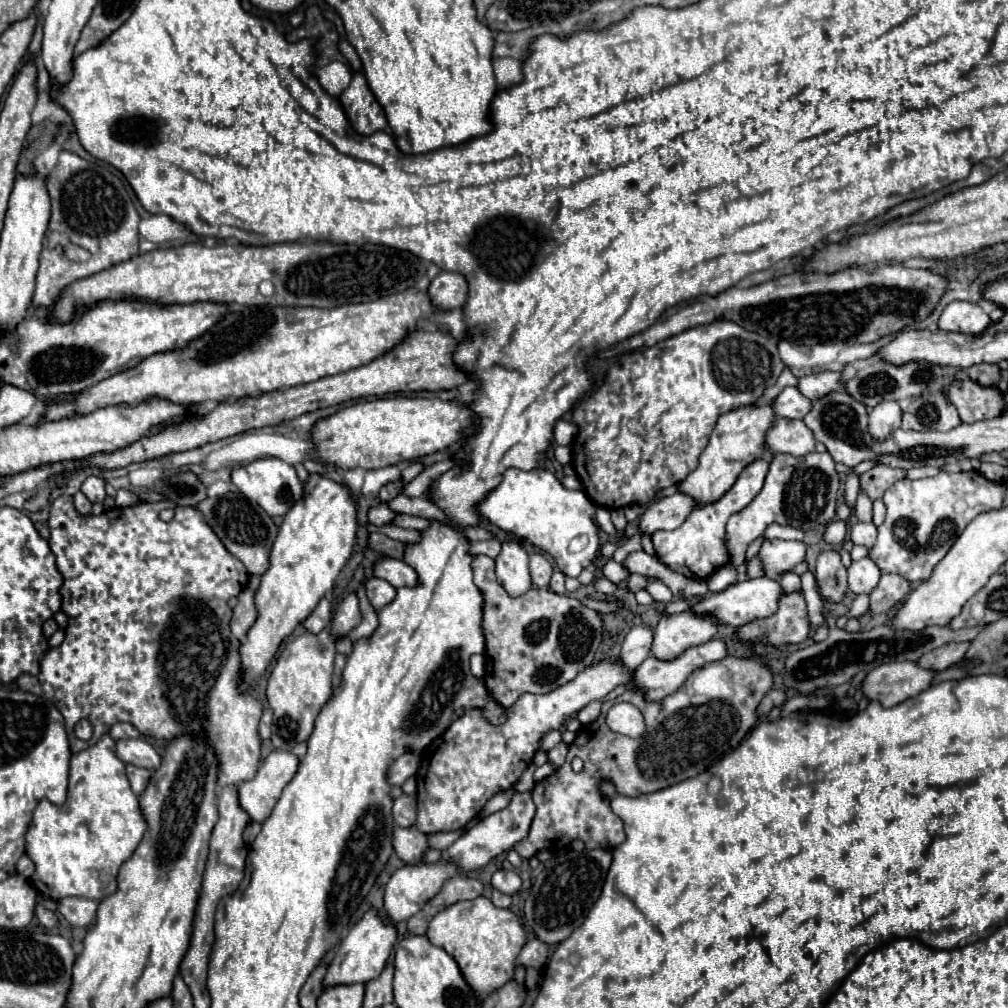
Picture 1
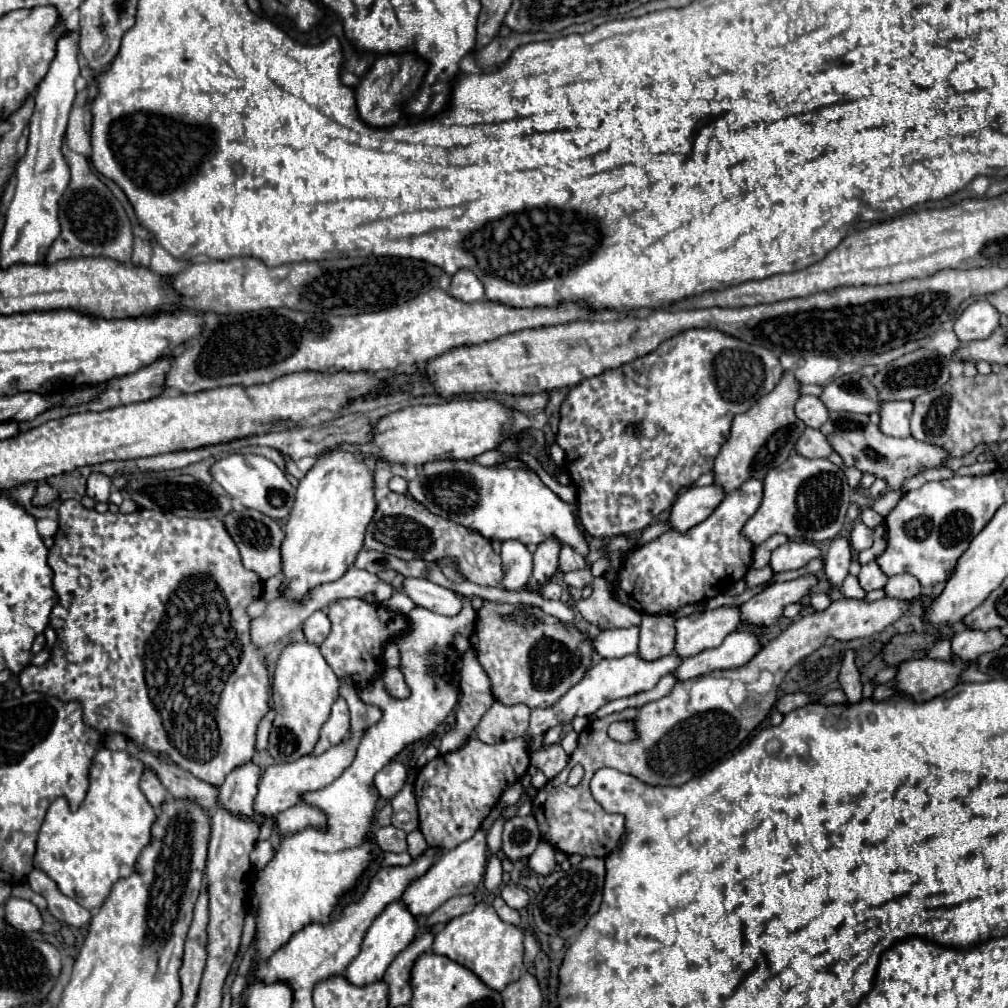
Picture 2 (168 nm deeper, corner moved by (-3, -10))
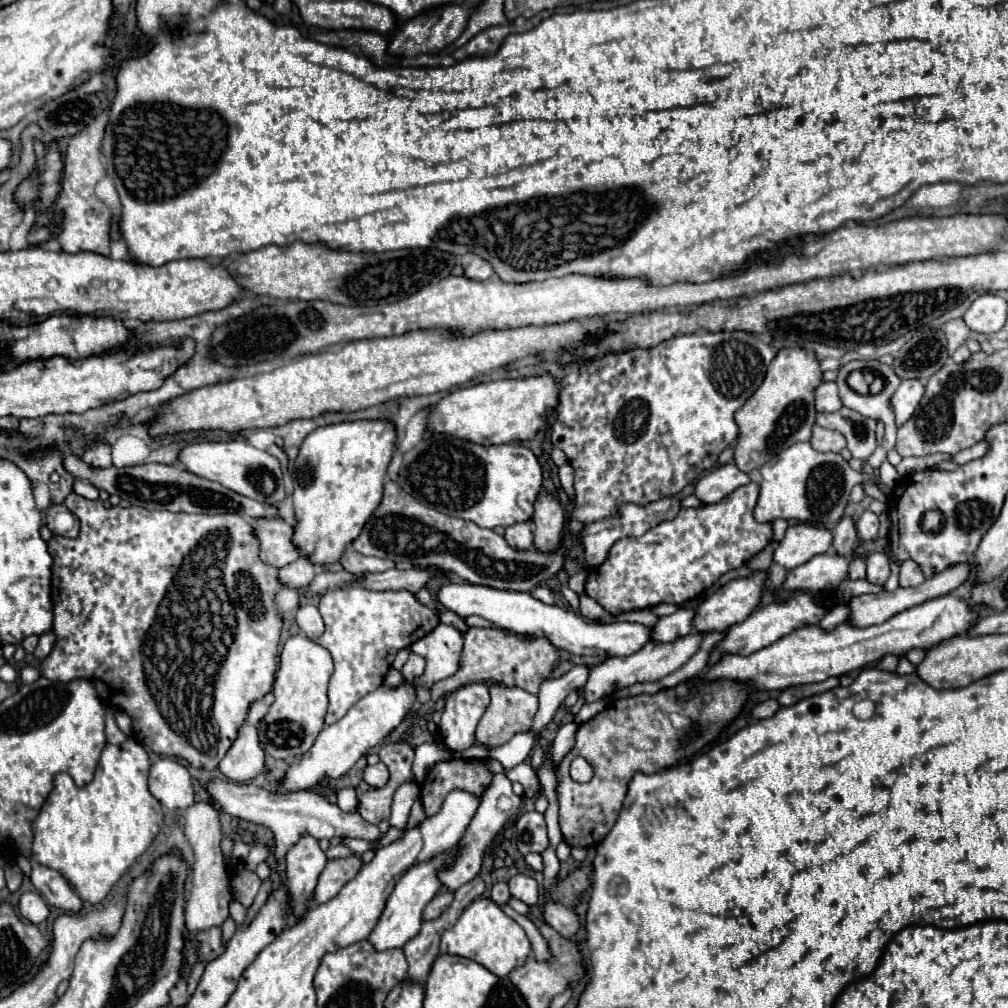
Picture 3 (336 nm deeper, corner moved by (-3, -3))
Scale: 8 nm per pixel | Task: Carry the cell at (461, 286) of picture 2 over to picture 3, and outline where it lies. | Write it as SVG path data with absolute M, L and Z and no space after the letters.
M467 252L461 256L461 264L465 268L465 276L473 278L473 280L489 280L495 276L495 270L491 268L491 264L487 264L487 260L483 260L481 256L475 256L473 252Z

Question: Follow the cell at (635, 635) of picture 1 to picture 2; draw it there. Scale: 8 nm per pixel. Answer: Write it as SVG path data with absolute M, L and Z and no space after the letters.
M643 615L637 655L643 661L655 661L673 653L675 647L675 619L671 615Z

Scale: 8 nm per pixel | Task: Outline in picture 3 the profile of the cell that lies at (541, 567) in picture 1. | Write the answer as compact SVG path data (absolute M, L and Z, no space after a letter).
M541 488L531 520L535 524L535 548L541 552L555 548L565 526L565 508L549 490Z

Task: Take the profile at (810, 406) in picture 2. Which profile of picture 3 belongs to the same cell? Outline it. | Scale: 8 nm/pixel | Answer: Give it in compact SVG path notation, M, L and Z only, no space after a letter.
M823 382L815 390L815 408L817 412L837 412L843 406L839 400L839 390L835 382Z

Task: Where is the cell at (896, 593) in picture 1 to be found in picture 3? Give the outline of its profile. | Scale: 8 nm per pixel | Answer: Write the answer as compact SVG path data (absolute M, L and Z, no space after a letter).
M905 560L901 564L901 570L899 570L899 586L903 586L903 588L919 586L921 582L925 582L925 576L923 576L921 568L913 560Z

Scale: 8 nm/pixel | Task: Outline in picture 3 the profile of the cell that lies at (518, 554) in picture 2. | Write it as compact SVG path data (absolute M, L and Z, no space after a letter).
M519 522L507 528L505 532L505 540L517 548L517 550L529 550L533 546L533 530L531 530L531 522Z

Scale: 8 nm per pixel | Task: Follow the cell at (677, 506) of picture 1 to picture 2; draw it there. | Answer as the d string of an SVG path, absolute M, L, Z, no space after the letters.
M717 485L709 487L689 487L683 491L677 501L671 507L669 515L669 527L679 533L687 533L691 527L699 525L703 519L707 519L715 507L723 501L725 493Z

